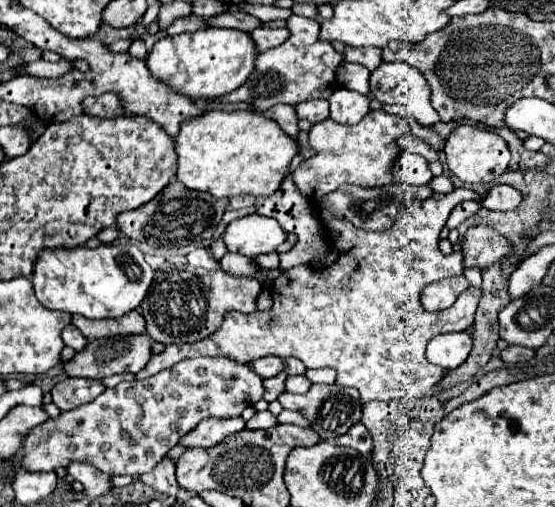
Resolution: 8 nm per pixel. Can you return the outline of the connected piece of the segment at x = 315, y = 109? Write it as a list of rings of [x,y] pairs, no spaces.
[[[314,99],[314,101],[298,103],[296,113],[300,119],[308,119],[310,123],[320,123],[322,119],[328,119],[328,101],[326,99]]]

